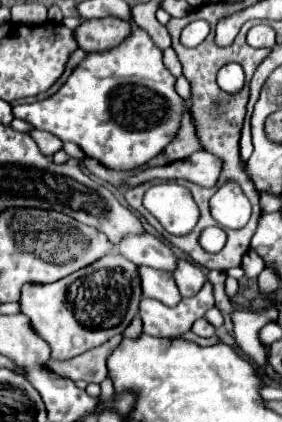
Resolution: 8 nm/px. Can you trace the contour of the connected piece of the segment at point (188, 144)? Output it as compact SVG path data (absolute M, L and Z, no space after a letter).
M184 113L182 115L182 121L180 121L180 129L176 133L176 139L164 149L164 153L156 155L154 159L150 159L146 163L146 167L152 167L152 165L166 165L166 163L172 163L172 161L178 161L182 157L188 157L190 153L198 151L200 149L200 143L196 139L196 131L190 123L190 115Z

